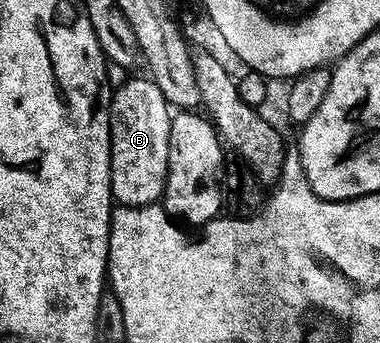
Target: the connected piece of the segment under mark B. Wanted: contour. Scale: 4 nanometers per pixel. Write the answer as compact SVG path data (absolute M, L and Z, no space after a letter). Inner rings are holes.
M148 77L129 79L112 92L109 101L109 148L111 193L122 207L146 207L165 194L169 164L171 108Z

